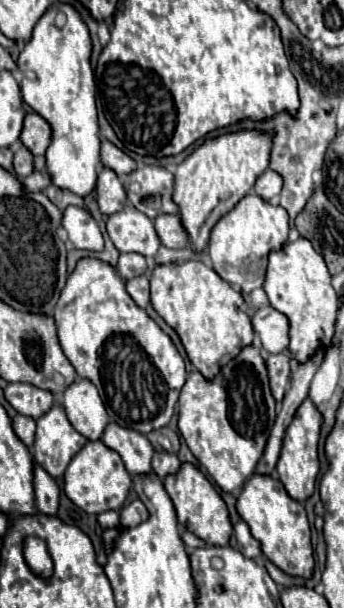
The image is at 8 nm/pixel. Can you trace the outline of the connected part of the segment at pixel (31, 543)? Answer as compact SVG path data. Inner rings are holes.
M26 538L24 542L24 558L34 574L48 578L52 574L52 560L46 550L44 540L40 538Z

